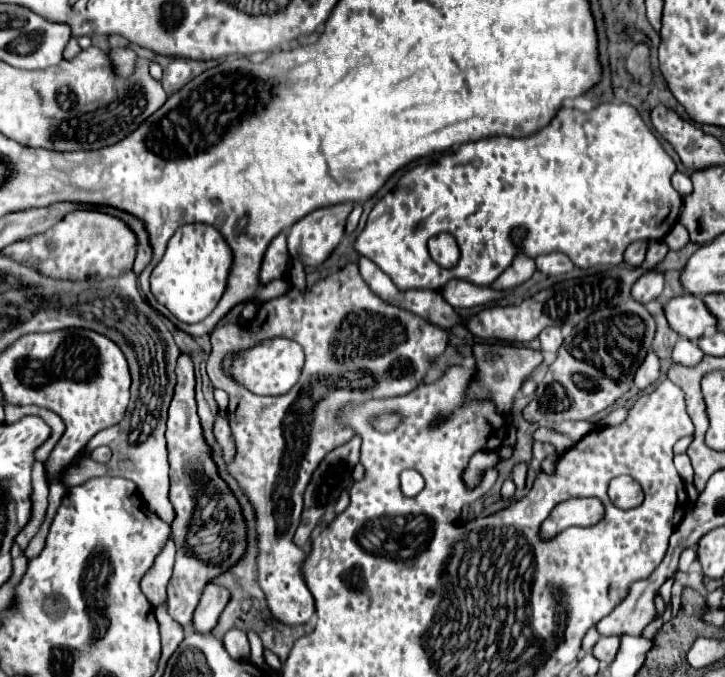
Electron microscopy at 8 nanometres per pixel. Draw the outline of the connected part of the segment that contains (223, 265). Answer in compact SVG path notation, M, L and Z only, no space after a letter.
M201 223L185 224L167 242L167 250L161 262L151 272L151 292L159 304L163 304L177 320L195 324L207 318L223 296L227 272L231 268L231 248L219 232Z

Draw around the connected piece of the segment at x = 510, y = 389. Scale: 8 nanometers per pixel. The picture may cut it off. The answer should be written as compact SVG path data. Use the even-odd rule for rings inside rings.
M503 342L473 344L473 358L475 358L475 378L469 382L469 388L467 388L469 400L491 400L503 416L509 416L513 398L521 390L523 380L543 360L541 352L537 352L537 350L523 348L523 346L511 346L511 344L503 344Z

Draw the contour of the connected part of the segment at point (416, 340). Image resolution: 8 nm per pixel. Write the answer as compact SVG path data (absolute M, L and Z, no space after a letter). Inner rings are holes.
M347 264L347 266L341 268L339 272L329 274L327 278L319 280L317 284L313 284L311 288L307 288L305 292L299 290L299 288L291 288L291 290L287 290L283 296L263 302L263 304L259 306L257 316L255 316L249 324L239 326L238 316L249 302L250 300L247 300L235 306L229 312L228 317L225 317L215 330L211 332L211 346L213 346L213 350L211 350L209 360L207 360L207 374L209 374L209 378L211 378L211 382L213 382L215 388L223 388L223 390L229 394L227 418L229 418L229 428L231 428L231 436L233 436L233 442L235 442L235 456L233 456L233 460L231 460L231 464L229 464L229 472L231 472L233 478L241 484L241 488L247 492L247 496L249 496L249 500L251 500L251 504L255 506L255 512L257 512L259 584L261 584L261 588L263 588L263 592L265 592L265 596L267 596L267 602L271 604L271 612L275 612L275 616L279 616L279 620L287 620L287 624L305 624L305 622L313 616L315 604L313 604L313 594L309 592L309 588L307 588L307 584L305 584L305 578L303 578L303 574L301 574L307 554L293 542L293 536L295 536L295 530L297 530L297 526L299 526L299 516L301 516L301 510L303 510L303 492L305 492L305 488L307 488L307 484L309 484L309 480L311 480L311 472L315 472L315 468L319 466L319 460L323 460L323 456L325 456L327 452L331 452L333 448L345 444L347 440L351 440L351 438L355 436L355 432L353 432L351 428L341 426L341 424L335 422L335 412L337 412L343 404L347 404L347 402L351 402L351 400L355 400L355 398L387 398L387 396L397 396L397 394L407 394L407 392L411 392L413 388L417 388L417 386L423 382L423 378L425 378L425 374L429 372L433 360L435 360L439 354L443 354L443 350L445 350L447 344L449 344L449 336L447 336L447 330L443 330L443 328L431 324L431 322L423 320L421 316L415 316L413 312L407 312L407 310L401 310L401 308L393 308L391 304L379 300L379 296L375 296L375 294L365 286L365 282L363 282L363 278L361 278L361 274L359 274L359 270L357 270L357 264ZM265 336L285 336L285 338L291 338L291 340L295 340L295 342L303 348L303 352L305 352L303 374L301 374L299 382L289 390L289 394L281 394L281 396L257 396L257 394L251 394L245 386L241 386L241 384L235 382L233 378L229 378L227 372L223 370L223 358L225 358L225 356L237 354L237 352L245 352L245 350L249 350L249 348L261 344L261 342L265 340Z

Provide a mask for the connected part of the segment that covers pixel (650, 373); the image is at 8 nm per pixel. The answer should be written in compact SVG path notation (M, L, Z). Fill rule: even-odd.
M649 352L647 358L643 360L643 364L639 366L637 374L635 374L635 384L637 384L637 388L645 390L647 386L655 384L655 382L659 380L659 376L661 376L661 364L659 364L659 358L657 358L655 352Z

